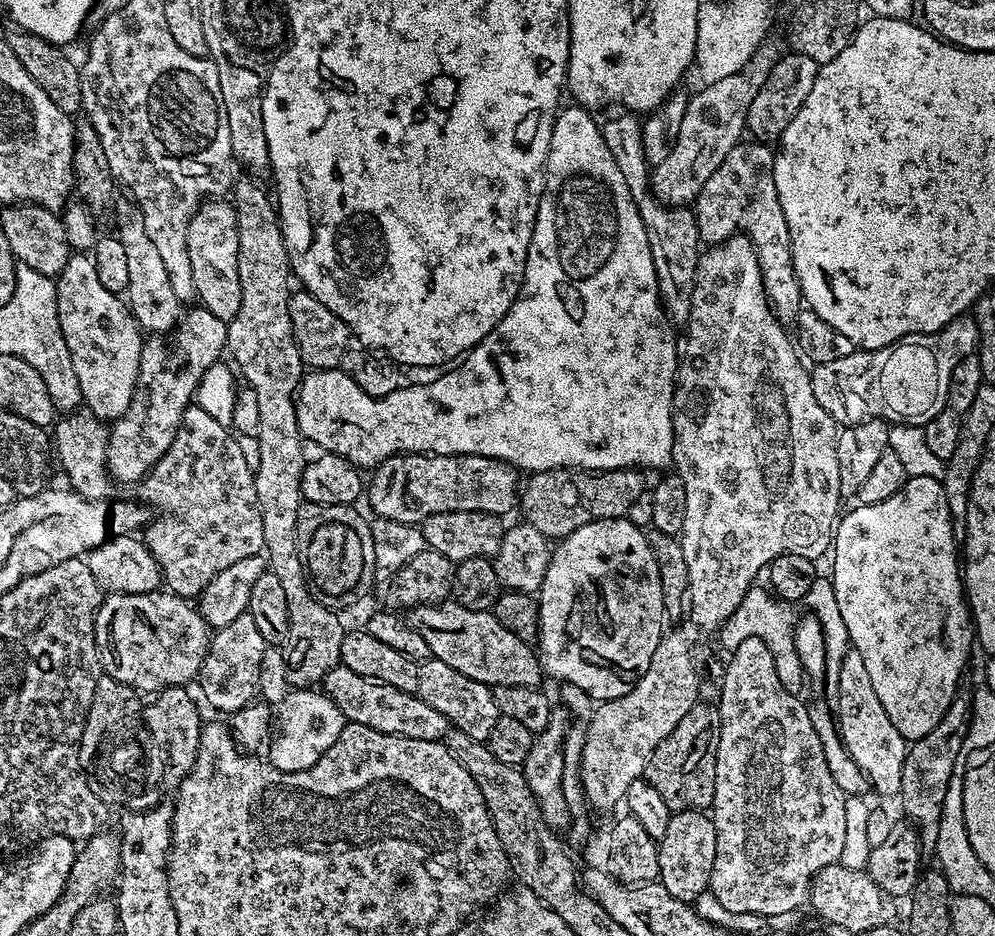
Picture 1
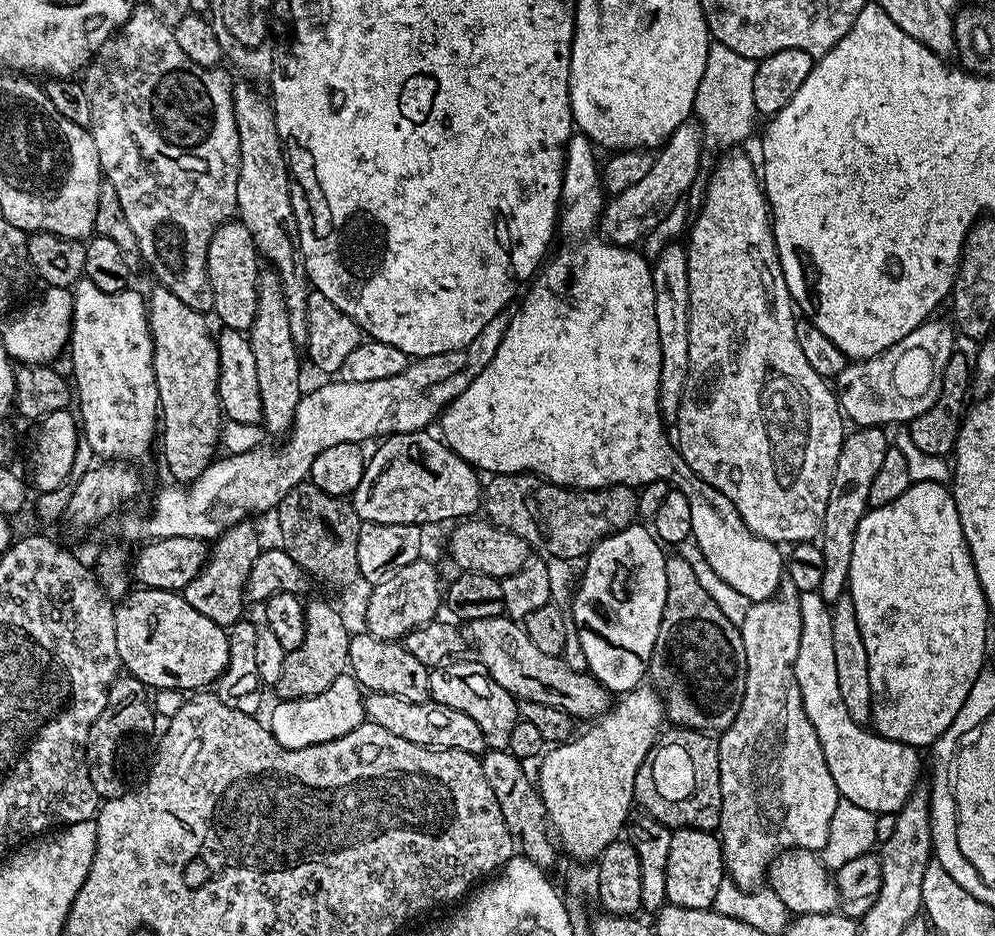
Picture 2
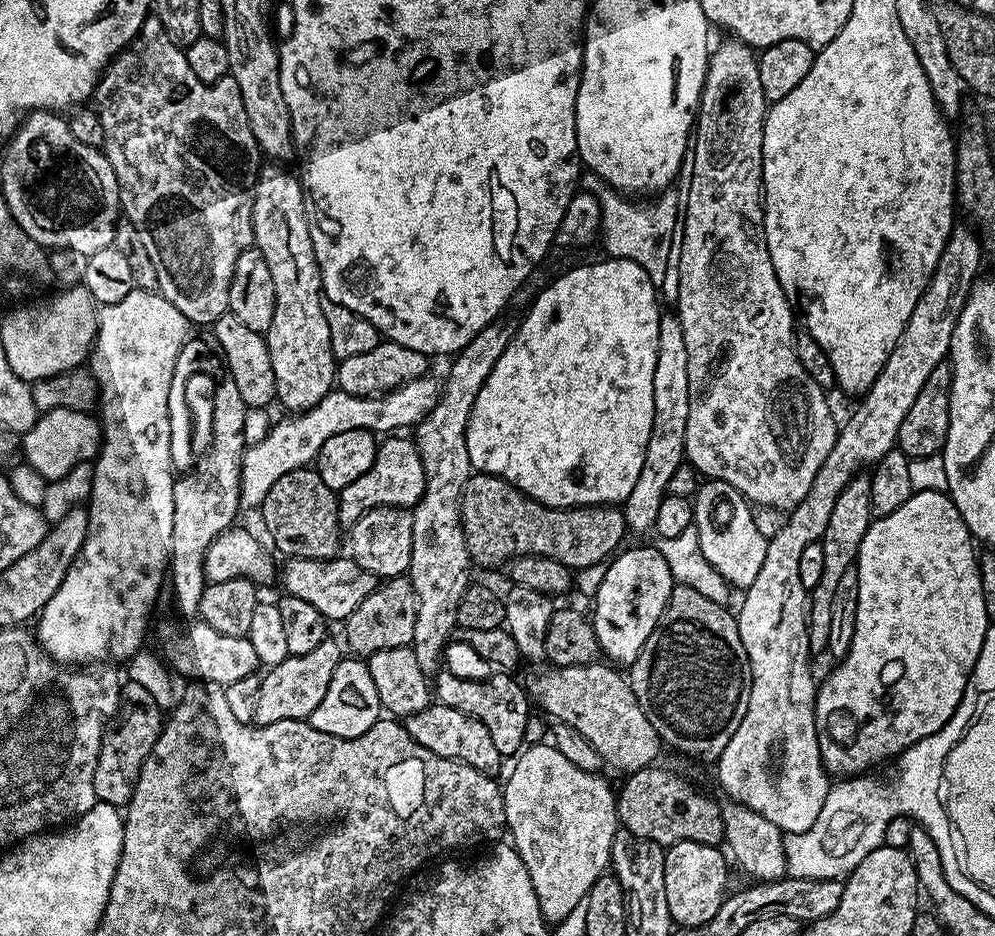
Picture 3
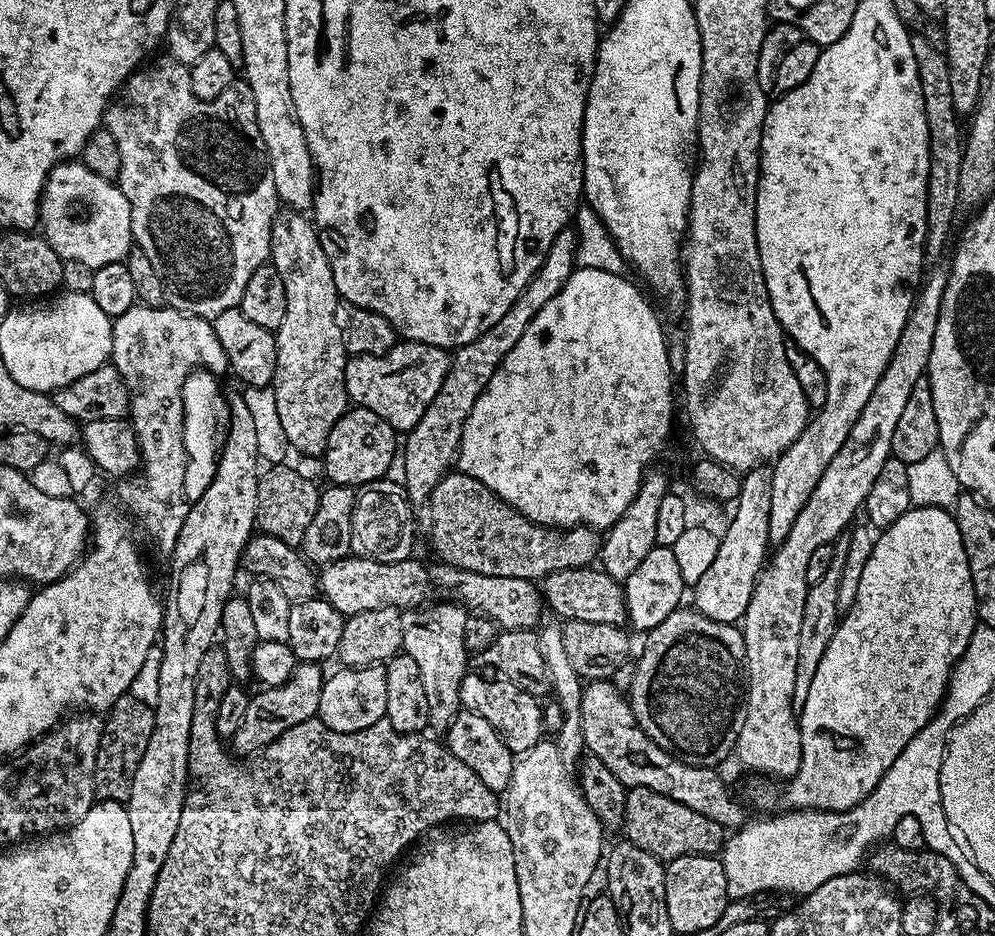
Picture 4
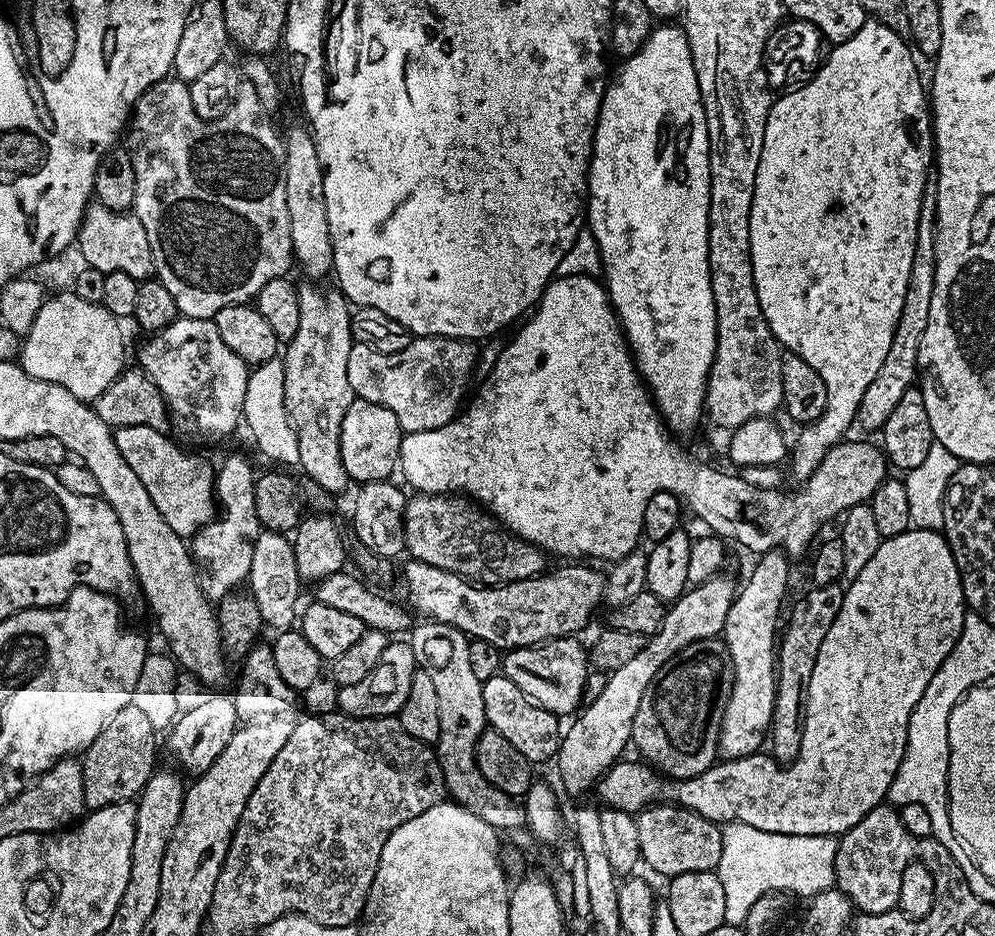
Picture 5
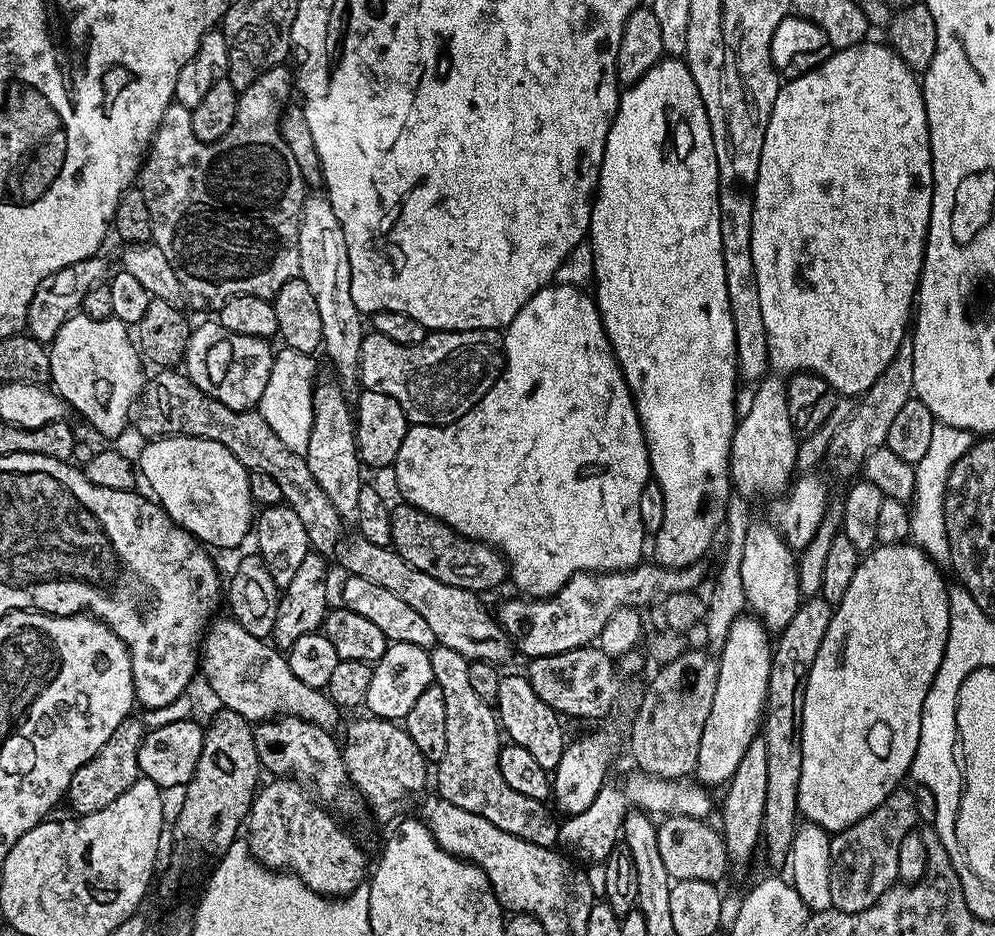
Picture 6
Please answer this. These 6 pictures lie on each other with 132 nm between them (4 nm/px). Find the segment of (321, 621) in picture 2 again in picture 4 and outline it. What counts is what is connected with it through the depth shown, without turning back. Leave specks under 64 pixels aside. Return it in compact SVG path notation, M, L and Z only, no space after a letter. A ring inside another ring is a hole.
M316 662L297 663L294 674L290 674L285 684L273 688L261 687L257 696L249 695L242 726L238 726L238 730L230 737L231 751L236 754L259 754L268 744L283 738L286 730L298 726L298 722L313 719L320 710L322 686L326 679L326 672L320 668L323 667Z

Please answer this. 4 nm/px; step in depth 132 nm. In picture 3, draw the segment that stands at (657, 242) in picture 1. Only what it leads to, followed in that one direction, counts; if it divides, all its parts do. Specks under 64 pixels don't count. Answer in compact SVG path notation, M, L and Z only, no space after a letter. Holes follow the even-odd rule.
M675 314L661 315L658 326L658 366L654 366L654 426L650 430L650 442L646 442L646 462L642 462L642 474L634 482L634 490L622 502L624 523L629 529L644 532L655 529L658 506L662 506L665 496L669 495L670 478L685 463L686 421L690 419L690 373L686 370L686 334L682 334L680 317Z

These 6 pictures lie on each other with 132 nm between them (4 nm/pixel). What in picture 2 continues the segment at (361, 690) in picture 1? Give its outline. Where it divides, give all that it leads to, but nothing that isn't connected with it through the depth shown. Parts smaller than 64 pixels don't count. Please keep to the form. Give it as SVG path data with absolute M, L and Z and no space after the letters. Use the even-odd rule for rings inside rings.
M368 692L364 697L364 715L371 723L382 726L382 730L390 730L390 734L398 734L398 738L406 738L406 742L414 742L418 746L462 750L472 756L480 756L486 748L482 730L478 730L478 722L474 722L470 714L462 714L462 710L450 710L450 706L442 706L435 702L406 702L394 694Z

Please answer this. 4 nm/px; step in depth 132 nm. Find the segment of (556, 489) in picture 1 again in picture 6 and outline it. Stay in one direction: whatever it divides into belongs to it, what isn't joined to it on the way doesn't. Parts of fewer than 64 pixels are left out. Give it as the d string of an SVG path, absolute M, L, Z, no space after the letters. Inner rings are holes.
M400 502L397 508L391 509L390 534L391 547L399 556L406 558L414 570L422 570L422 574L430 574L430 578L438 578L438 582L446 582L446 586L458 586L462 590L485 594L509 579L508 561L499 550L480 540L471 540L458 534L446 526L446 522L407 502Z

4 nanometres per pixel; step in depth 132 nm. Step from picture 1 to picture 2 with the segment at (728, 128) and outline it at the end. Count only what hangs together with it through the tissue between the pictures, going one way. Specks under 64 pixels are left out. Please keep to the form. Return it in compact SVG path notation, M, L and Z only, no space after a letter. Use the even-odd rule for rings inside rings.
M689 122L678 126L678 130L674 130L671 138L655 153L650 174L646 174L646 178L641 178L635 186L615 193L607 201L600 215L599 235L610 244L639 245L674 210L675 203L689 195L688 191L700 172L700 152L702 133L699 123Z

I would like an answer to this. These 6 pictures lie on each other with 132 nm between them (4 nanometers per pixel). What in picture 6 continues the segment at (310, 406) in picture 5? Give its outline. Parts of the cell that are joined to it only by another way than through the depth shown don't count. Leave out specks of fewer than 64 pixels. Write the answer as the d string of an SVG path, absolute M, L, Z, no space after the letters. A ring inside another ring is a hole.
M317 383L312 392L313 429L310 430L306 459L310 474L314 474L314 482L318 482L322 490L326 490L326 498L330 498L334 510L338 510L345 522L352 522L358 514L358 494L366 484L365 481L360 481L362 465L356 449L356 421L349 397L339 383L331 383Z

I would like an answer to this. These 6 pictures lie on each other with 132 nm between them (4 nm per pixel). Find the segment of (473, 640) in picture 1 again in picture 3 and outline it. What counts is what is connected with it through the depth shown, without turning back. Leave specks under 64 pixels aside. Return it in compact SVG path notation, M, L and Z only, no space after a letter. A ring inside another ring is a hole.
M593 662L590 664L579 664L578 666L566 666L557 668L555 666L544 666L541 672L532 672L526 679L526 691L533 705L541 704L545 708L543 711L549 717L557 716L557 721L574 726L578 734L584 735L590 741L590 746L598 750L598 754L603 758L605 765L610 769L617 768L623 774L631 774L643 768L653 767L660 756L662 741L660 735L650 726L650 718L638 706L638 698L634 698L634 690L631 683L626 679L623 671L617 670L611 663Z

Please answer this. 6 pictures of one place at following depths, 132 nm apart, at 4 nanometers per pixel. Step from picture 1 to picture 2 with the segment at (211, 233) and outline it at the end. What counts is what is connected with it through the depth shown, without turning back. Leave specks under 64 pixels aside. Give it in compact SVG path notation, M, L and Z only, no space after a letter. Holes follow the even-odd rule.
M233 218L224 224L210 238L208 247L208 277L210 278L210 290L212 291L212 312L221 321L223 327L230 330L238 330L247 333L254 326L254 314L258 314L258 278L262 271L262 260L258 255L256 239L246 230L239 219Z

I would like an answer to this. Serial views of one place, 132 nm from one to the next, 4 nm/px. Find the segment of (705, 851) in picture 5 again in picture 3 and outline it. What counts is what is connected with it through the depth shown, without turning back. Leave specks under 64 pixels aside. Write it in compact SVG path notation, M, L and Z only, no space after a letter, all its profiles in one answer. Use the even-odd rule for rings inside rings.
M661 766L643 768L631 773L618 788L616 818L623 831L638 838L652 840L661 846L678 842L702 842L717 846L725 843L722 810L704 792L699 792L688 780L676 772L667 772Z

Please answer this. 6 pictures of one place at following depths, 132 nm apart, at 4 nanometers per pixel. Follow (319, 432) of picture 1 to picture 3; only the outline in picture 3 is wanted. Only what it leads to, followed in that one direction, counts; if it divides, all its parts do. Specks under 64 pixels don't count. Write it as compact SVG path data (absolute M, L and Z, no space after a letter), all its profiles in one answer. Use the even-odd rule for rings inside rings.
M603 258L597 264L588 264L585 268L572 268L569 272L564 272L556 281L549 283L540 289L536 299L532 301L530 307L523 313L524 321L513 331L510 346L506 346L506 350L498 358L498 362L494 362L494 370L490 370L490 378L486 378L486 382L482 386L482 390L478 390L478 398L474 398L474 410L470 410L470 422L466 426L466 450L470 450L470 462L476 472L485 472L491 476L501 476L503 480L509 480L518 490L522 490L530 498L534 498L539 504L545 504L551 508L587 508L589 504L611 504L623 502L630 494L630 490L634 490L634 482L638 482L638 474L642 474L642 462L646 462L646 442L650 442L650 430L654 426L654 366L658 366L658 326L662 309L656 301L658 299L658 289L650 282L650 277L642 266L638 266L636 262L628 260L619 260L611 258ZM721 480L703 481L693 497L693 525L706 560L733 588L746 590L762 570L769 537L758 528L753 509L743 494Z

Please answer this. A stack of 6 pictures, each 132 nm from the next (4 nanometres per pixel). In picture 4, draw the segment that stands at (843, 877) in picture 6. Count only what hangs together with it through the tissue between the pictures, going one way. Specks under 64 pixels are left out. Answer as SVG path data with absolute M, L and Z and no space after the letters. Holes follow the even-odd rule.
M892 842L875 849L866 860L867 867L873 875L879 876L891 887L903 895L925 894L932 897L936 904L944 904L948 912L960 912L960 916L968 916L968 908L976 908L976 900L968 896L970 888L962 882L961 876L954 869L954 864L945 855L938 852L906 851Z

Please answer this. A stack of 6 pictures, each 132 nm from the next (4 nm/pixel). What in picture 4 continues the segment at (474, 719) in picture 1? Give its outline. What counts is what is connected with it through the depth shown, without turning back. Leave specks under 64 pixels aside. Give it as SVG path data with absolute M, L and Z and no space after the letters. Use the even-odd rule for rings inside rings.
M484 674L465 675L460 691L460 703L463 711L473 712L486 718L486 722L490 722L490 726L494 726L494 730L498 730L502 742L506 742L506 746L513 754L529 752L536 744L541 743L542 737L545 735L541 701L506 679L487 680L482 675Z

